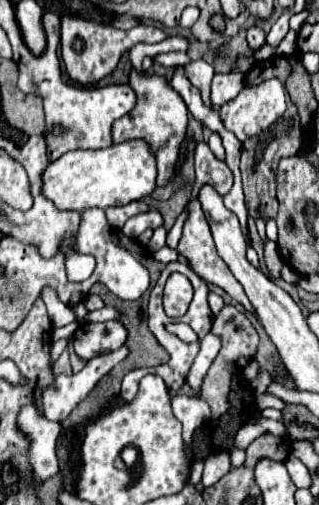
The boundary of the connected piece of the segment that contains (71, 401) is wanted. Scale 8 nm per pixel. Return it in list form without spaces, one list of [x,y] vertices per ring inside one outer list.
[[[122,346],[114,352],[100,354],[86,362],[86,366],[68,376],[56,376],[54,386],[44,390],[44,414],[46,418],[54,422],[66,420],[66,416],[80,404],[88,392],[96,386],[96,382],[108,374],[120,360],[124,360],[128,354],[128,348]]]

